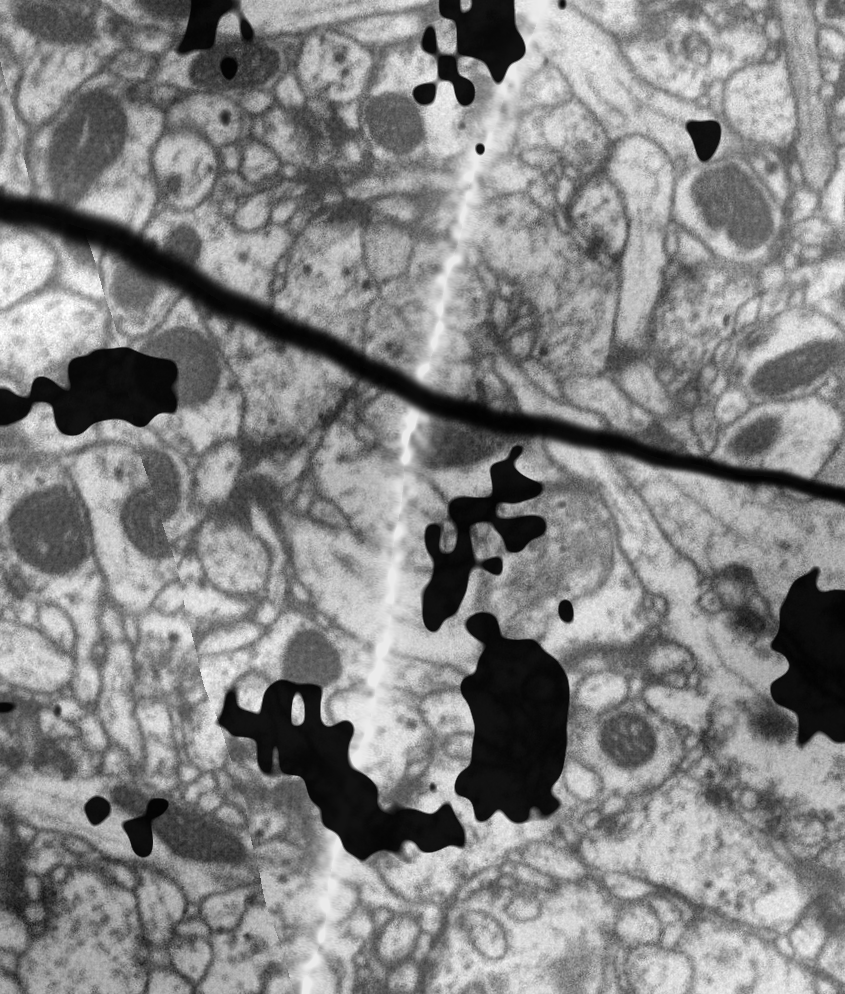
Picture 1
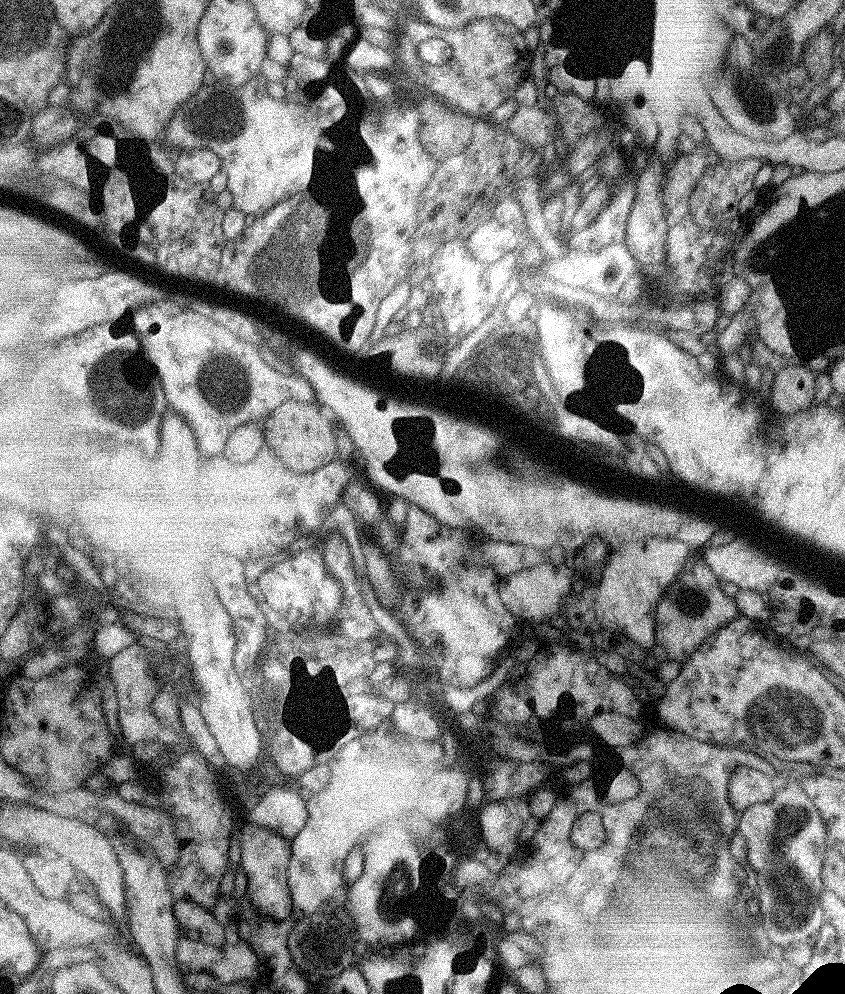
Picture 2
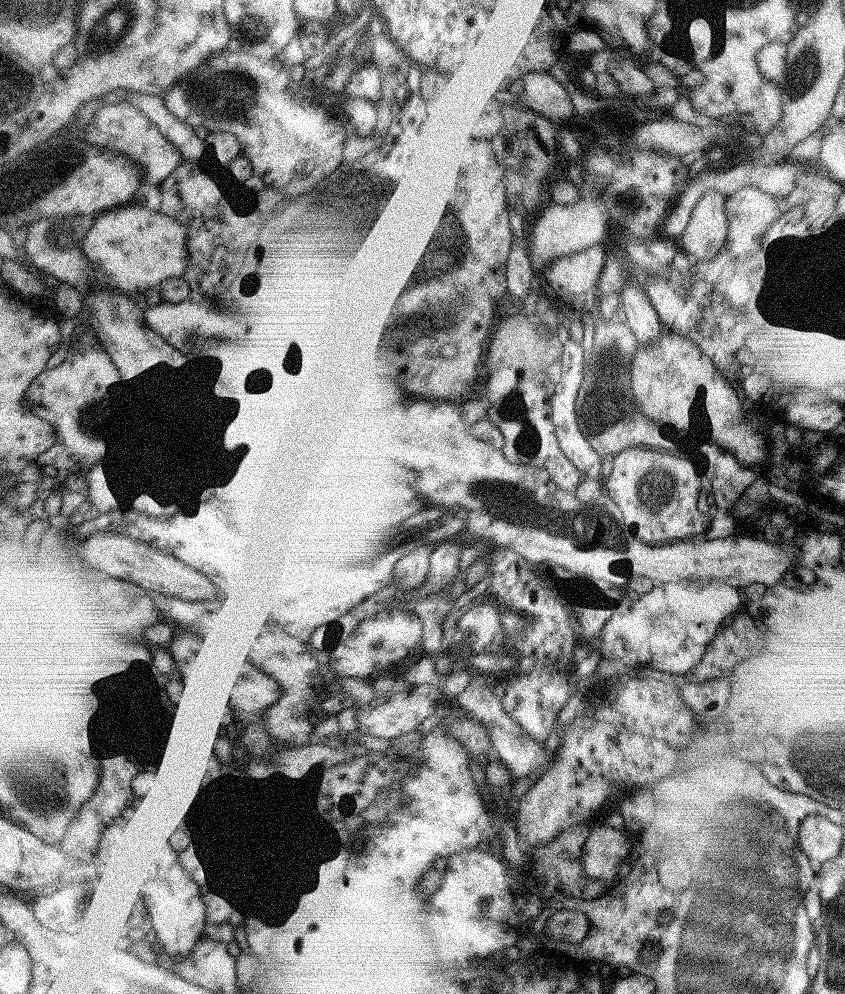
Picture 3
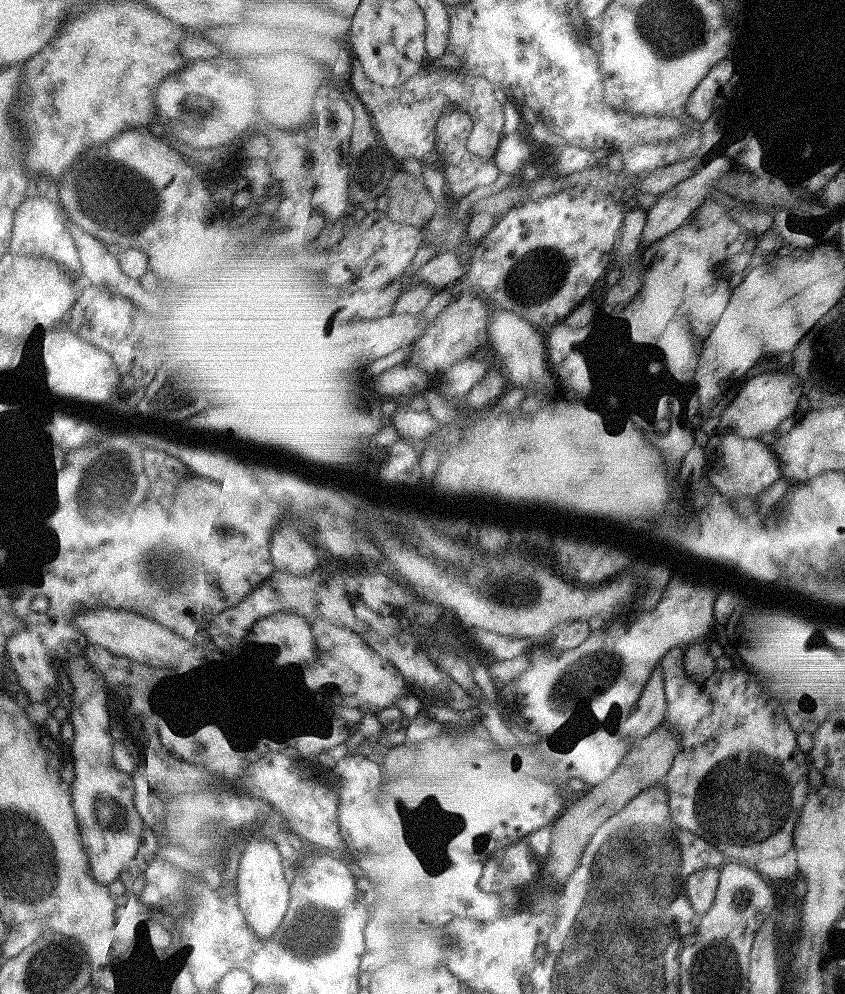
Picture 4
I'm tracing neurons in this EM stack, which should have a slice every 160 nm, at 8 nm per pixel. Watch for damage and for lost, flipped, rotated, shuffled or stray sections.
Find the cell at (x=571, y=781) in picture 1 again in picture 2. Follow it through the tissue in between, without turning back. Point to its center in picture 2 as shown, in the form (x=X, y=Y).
(x=630, y=585)

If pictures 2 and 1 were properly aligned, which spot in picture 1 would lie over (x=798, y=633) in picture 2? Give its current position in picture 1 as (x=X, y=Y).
(x=739, y=785)

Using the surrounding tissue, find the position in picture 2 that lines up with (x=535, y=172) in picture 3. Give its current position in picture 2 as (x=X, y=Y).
(x=480, y=186)

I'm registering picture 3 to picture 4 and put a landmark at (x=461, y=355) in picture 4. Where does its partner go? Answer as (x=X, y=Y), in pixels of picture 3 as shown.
(x=588, y=269)

